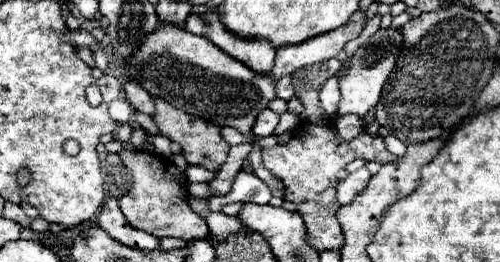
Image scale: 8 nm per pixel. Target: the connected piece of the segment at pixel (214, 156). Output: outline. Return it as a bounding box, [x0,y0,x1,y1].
[154,99,230,171]

